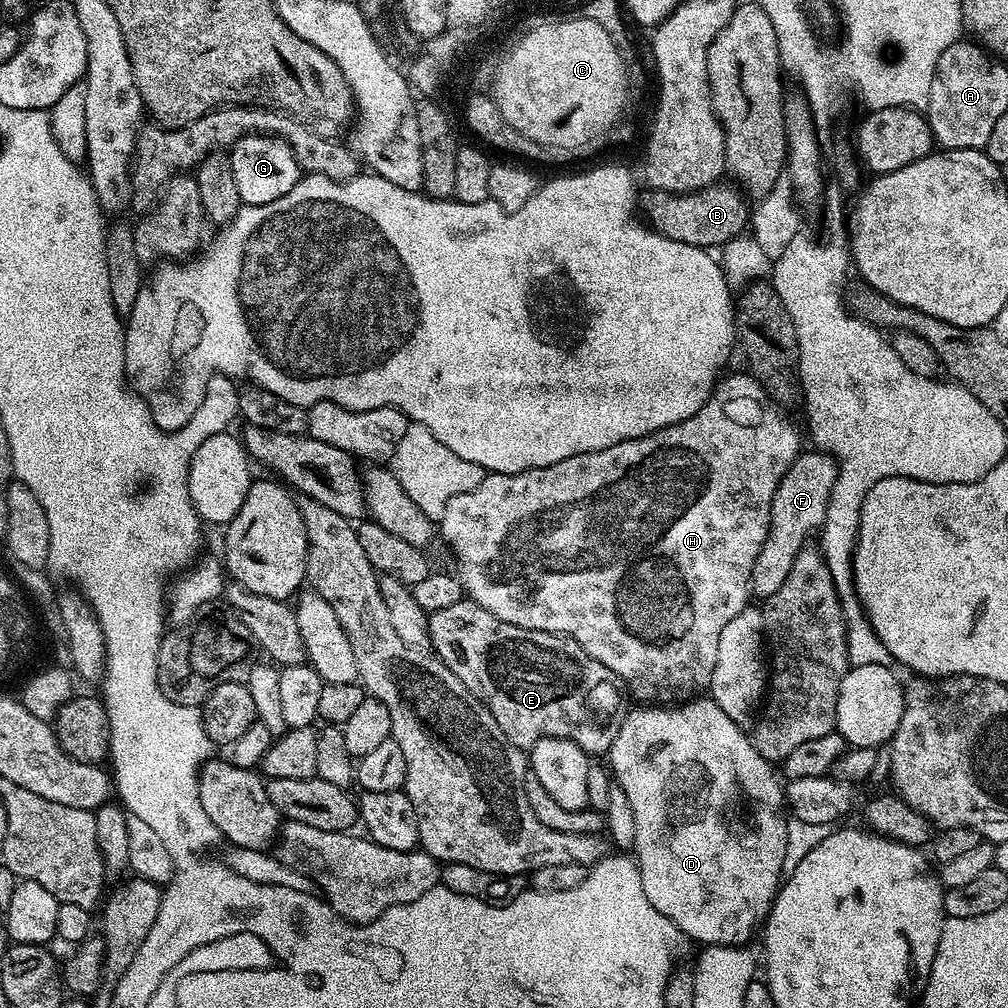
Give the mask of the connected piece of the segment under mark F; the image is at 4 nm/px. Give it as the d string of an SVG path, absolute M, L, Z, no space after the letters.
M819 450L801 451L800 457L786 470L778 490L774 494L774 502L770 506L770 526L766 534L766 542L762 542L762 550L754 562L752 571L751 595L767 602L771 596L782 590L782 582L790 574L794 560L800 551L809 543L808 540L817 535L826 518L826 506L830 502L830 494L836 481L836 460L828 453Z

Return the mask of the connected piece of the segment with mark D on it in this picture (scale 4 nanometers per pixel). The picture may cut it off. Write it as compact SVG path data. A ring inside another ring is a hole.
M693 698L679 706L632 706L628 713L616 725L616 737L606 753L611 775L615 783L630 798L630 810L634 810L634 823L638 834L634 859L642 874L642 890L650 898L650 906L658 914L666 914L674 926L683 932L689 941L697 940L700 946L710 944L734 944L743 946L768 918L772 903L780 891L782 877L785 875L784 863L788 860L788 820L786 815L786 792L782 787L781 777L773 765L753 744L751 735L741 725L736 724L726 715L726 710L718 706L711 698Z

